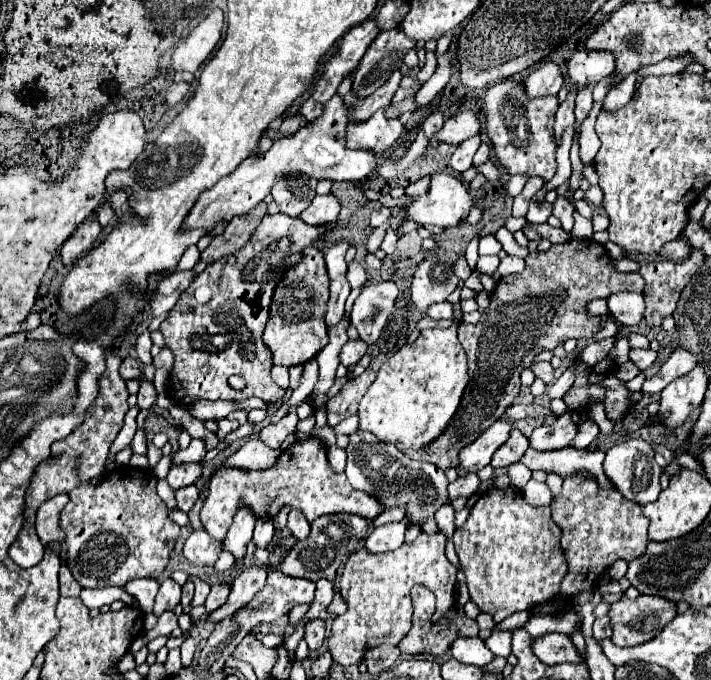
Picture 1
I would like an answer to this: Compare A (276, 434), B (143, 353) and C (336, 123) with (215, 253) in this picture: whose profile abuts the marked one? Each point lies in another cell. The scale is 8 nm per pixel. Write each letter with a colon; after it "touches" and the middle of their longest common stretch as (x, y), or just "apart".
A: apart
B: apart
C: touches (245, 212)

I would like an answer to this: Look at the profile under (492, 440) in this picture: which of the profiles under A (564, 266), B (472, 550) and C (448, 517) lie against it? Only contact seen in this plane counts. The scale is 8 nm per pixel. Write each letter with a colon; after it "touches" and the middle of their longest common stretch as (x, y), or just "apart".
A: touches (473, 441)
B: apart
C: apart

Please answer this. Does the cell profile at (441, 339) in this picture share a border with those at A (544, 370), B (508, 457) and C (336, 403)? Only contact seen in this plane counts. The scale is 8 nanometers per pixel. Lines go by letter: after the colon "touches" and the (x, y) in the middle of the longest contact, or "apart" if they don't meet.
A: apart
B: apart
C: touches (366, 391)

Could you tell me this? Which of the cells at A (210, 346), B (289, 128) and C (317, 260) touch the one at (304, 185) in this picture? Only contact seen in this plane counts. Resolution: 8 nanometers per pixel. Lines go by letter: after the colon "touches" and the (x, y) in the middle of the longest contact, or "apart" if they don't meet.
A: touches (288, 215)
B: apart
C: apart

